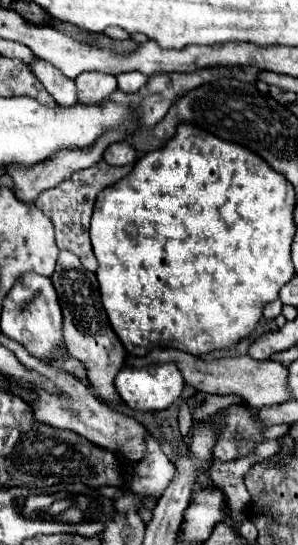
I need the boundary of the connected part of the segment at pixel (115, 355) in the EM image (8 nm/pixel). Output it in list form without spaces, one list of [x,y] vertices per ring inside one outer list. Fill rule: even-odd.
[[[61,251],[57,269],[55,269],[51,281],[55,285],[55,291],[59,293],[59,305],[63,309],[63,337],[67,341],[67,353],[71,353],[71,357],[79,359],[85,365],[91,387],[95,389],[95,393],[99,397],[103,397],[107,403],[119,401],[113,379],[119,373],[119,369],[123,367],[125,349],[123,349],[119,337],[115,335],[115,331],[111,329],[109,317],[103,309],[97,277],[93,273],[89,273],[81,265],[79,257],[75,257],[71,251]]]

